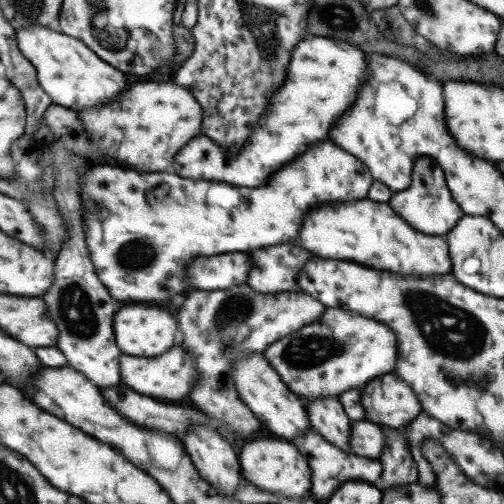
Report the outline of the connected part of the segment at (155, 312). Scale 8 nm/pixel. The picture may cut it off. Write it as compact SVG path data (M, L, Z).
M122 304L115 315L115 338L117 338L119 348L125 354L146 357L159 356L175 346L177 324L177 316L173 315L171 310L163 312L159 308L149 308L143 304L129 304L129 306Z

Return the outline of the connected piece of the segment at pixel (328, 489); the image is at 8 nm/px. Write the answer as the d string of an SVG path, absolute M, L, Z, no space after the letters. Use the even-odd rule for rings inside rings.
M307 432L298 436L295 446L299 448L299 452L303 452L303 456L307 456L307 460L311 460L311 472L315 472L315 488L311 488L311 494L315 496L315 500L328 500L345 481L377 484L382 474L382 465L379 461L368 460L351 452L341 451L315 432Z

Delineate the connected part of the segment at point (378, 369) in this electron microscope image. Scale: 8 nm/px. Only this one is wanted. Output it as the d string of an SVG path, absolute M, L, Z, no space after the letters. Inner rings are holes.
M327 308L318 322L309 323L299 332L285 336L277 343L271 344L264 352L270 363L278 369L289 388L307 400L315 398L337 398L347 389L361 388L369 380L392 372L397 360L397 339L395 333L387 325L361 315L356 312L347 312L339 308Z

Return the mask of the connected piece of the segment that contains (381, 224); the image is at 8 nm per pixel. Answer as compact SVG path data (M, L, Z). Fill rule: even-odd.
M366 198L350 203L328 203L307 216L297 240L311 254L331 260L351 260L375 270L399 276L439 276L451 273L451 261L445 238L425 236L413 230L389 208Z

